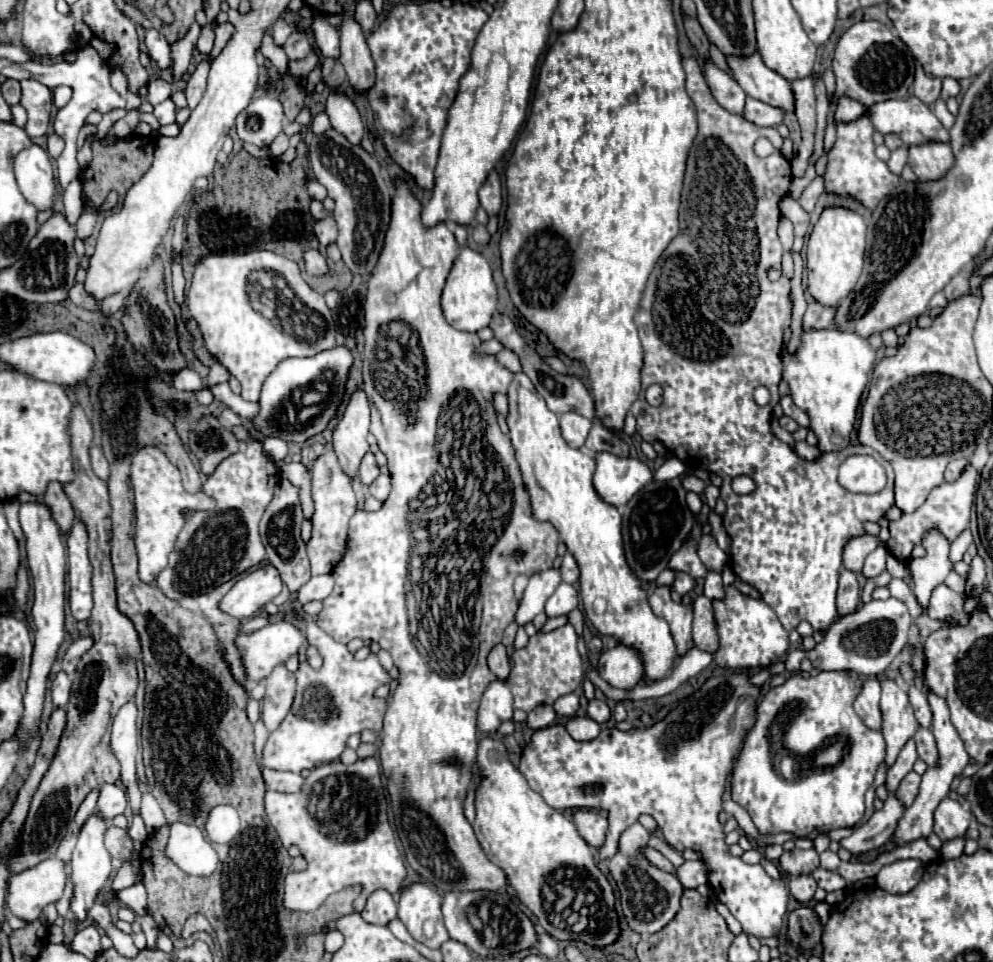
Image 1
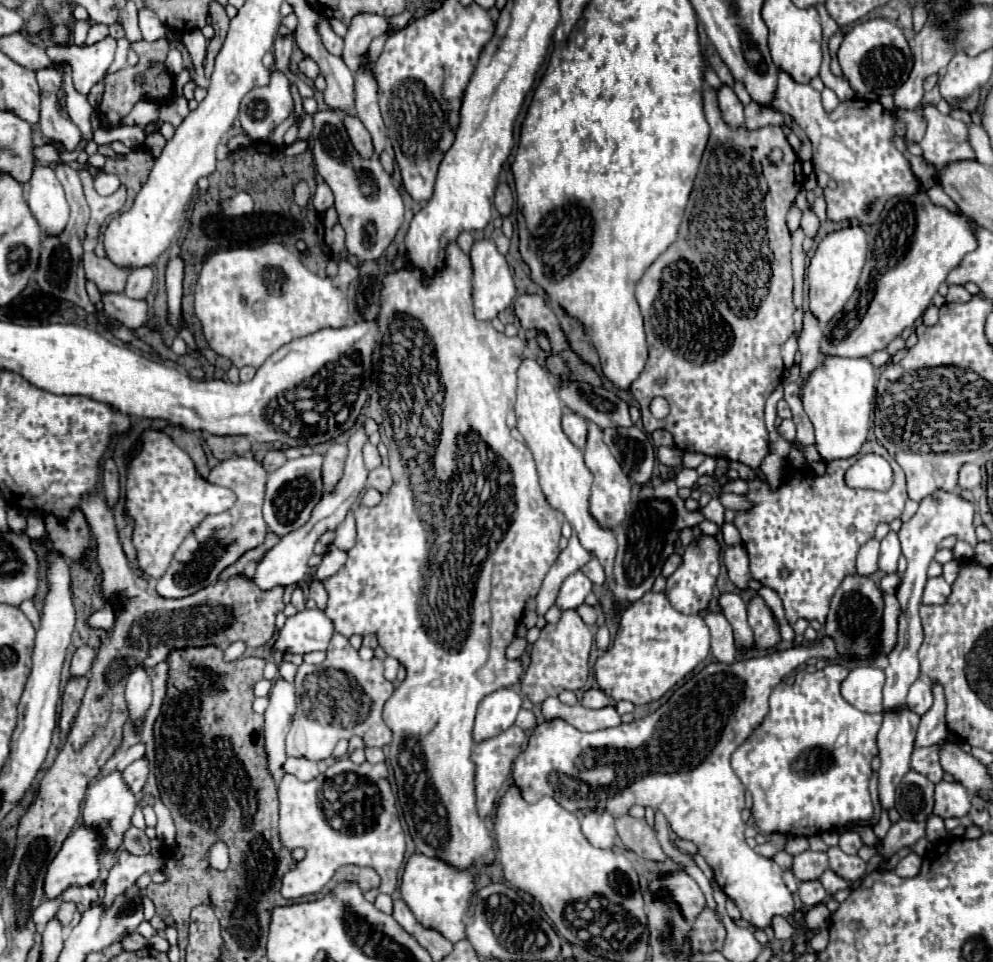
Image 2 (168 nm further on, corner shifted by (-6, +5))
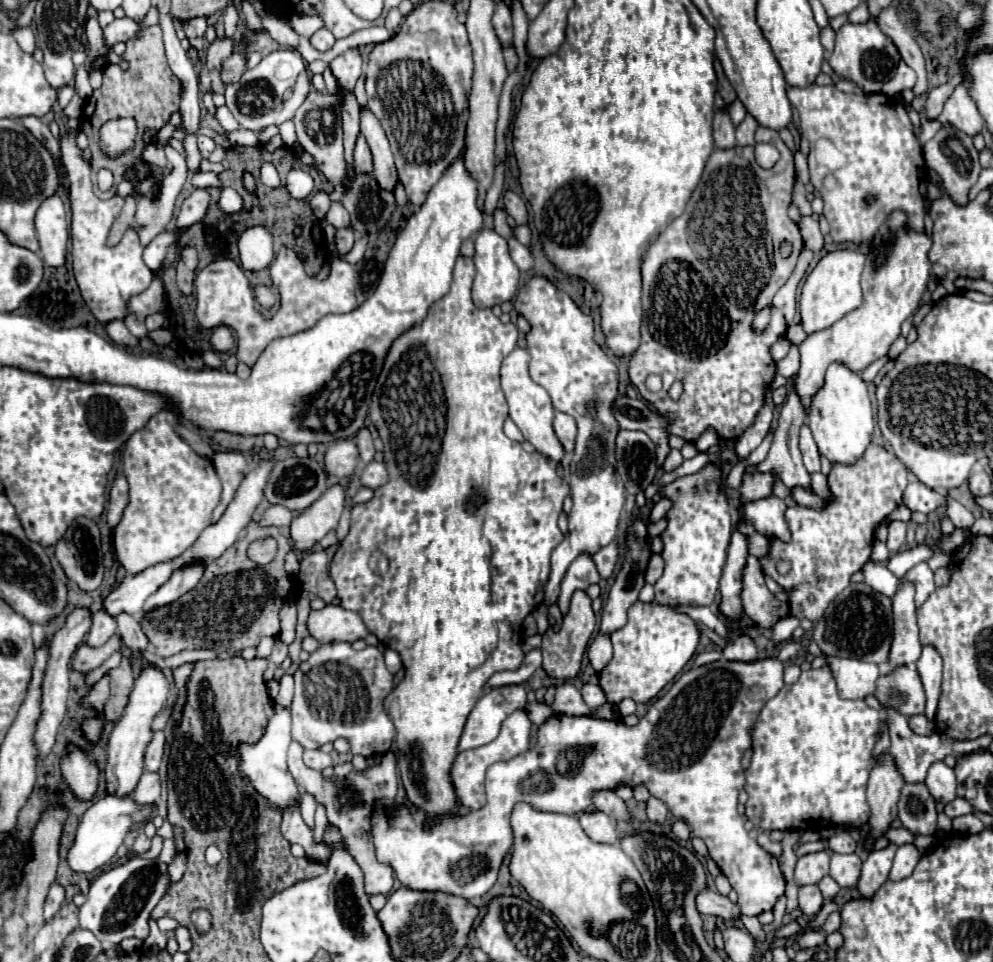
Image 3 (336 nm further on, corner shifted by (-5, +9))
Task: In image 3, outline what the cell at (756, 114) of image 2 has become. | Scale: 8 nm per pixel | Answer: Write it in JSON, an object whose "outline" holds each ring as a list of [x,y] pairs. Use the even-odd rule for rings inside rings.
{"outline":[[[746,115],[746,119],[736,129],[738,145],[754,145],[754,133],[758,129],[758,121],[752,115]]]}

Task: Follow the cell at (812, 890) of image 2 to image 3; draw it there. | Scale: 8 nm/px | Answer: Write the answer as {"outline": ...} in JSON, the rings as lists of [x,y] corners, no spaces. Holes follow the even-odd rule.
{"outline":[[[802,885],[798,891],[800,909],[804,915],[816,915],[824,903],[824,897],[818,889],[818,885]]]}

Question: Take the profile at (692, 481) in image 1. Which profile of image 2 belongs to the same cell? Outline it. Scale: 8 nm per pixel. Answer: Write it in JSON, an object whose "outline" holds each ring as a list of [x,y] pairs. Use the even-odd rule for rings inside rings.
{"outline":[[[721,493],[719,495],[721,503],[725,509],[731,509],[731,511],[749,511],[753,507],[753,503],[749,501],[747,495],[737,495],[737,493]]]}

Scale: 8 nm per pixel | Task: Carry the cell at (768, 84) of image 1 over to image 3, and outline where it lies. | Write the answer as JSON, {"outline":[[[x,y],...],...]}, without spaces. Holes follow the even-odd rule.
{"outline":[[[816,83],[808,87],[788,87],[788,99],[798,111],[801,136],[810,141],[810,181],[822,195],[824,217],[830,223],[830,235],[836,243],[862,243],[872,239],[878,227],[884,223],[884,217],[888,217],[892,209],[904,209],[908,213],[908,221],[912,221],[912,229],[924,229],[924,197],[928,183],[926,163],[920,143],[912,131],[908,111],[900,101],[882,93],[842,93],[834,85],[820,87]],[[866,195],[876,195],[876,201],[872,205],[866,205]]]}

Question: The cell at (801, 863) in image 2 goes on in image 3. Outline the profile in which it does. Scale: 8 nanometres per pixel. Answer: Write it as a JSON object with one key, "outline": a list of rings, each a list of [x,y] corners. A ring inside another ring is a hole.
{"outline":[[[818,851],[818,853],[808,853],[798,859],[796,871],[794,871],[794,881],[796,885],[810,885],[818,883],[824,875],[828,875],[828,851]]]}

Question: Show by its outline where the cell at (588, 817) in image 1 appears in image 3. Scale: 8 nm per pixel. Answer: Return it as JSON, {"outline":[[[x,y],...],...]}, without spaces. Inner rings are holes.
{"outline":[[[600,811],[582,813],[580,825],[586,831],[586,835],[596,843],[616,843],[618,841],[616,821],[612,821],[608,815],[604,815]]]}

